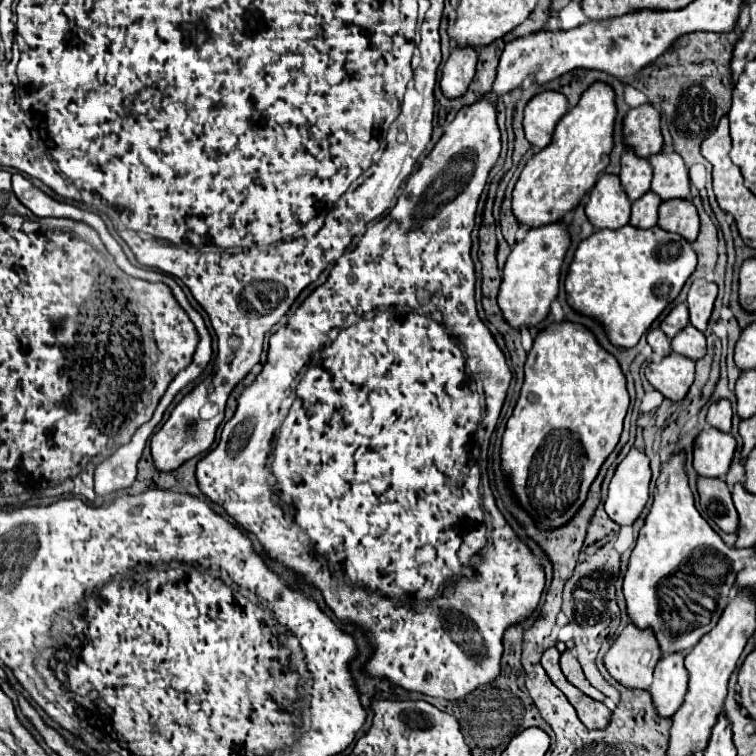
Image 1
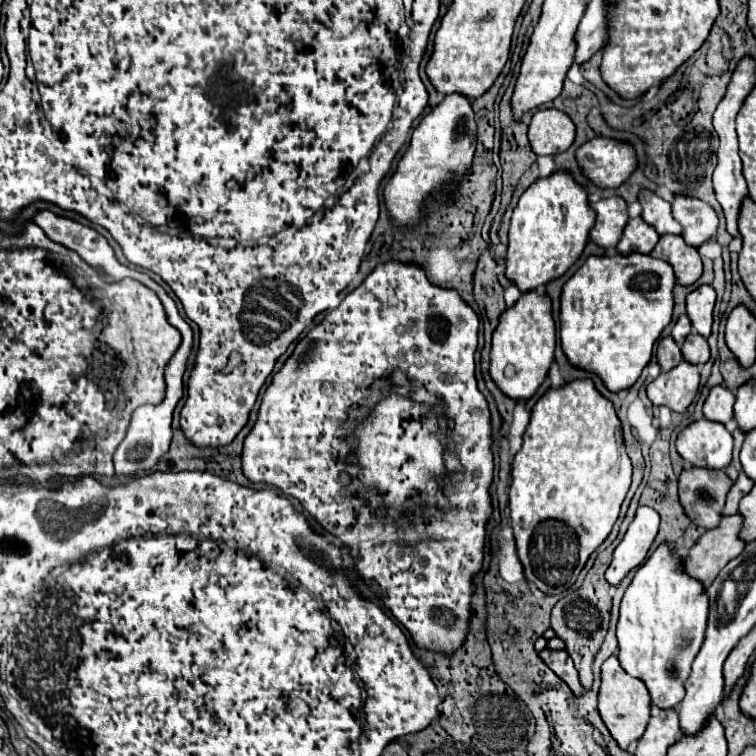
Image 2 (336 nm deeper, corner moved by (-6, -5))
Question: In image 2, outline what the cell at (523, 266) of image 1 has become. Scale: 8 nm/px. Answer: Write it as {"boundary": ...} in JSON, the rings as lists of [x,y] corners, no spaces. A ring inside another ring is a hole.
{"boundary":[[[536,290],[524,292],[514,306],[500,314],[500,322],[492,336],[490,354],[490,376],[500,386],[500,390],[514,398],[530,398],[538,386],[544,382],[548,368],[554,360],[556,346],[556,324],[552,320],[552,300],[548,294],[538,294]]]}

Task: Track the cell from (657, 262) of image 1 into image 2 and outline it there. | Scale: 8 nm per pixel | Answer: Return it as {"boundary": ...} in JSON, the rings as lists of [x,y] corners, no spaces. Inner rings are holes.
{"boundary":[[[630,252],[630,254],[604,254],[588,256],[586,262],[574,272],[574,276],[564,284],[560,302],[560,340],[562,350],[570,364],[596,372],[608,390],[618,392],[630,388],[642,368],[650,362],[654,342],[662,330],[672,320],[674,310],[674,286],[676,274],[672,266],[664,260],[656,260],[650,254]]]}

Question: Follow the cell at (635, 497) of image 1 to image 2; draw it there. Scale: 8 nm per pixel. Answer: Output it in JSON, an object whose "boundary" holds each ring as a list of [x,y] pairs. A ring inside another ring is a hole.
{"boundary":[[[640,504],[622,542],[616,546],[612,554],[612,562],[606,570],[606,580],[610,584],[614,586],[620,584],[620,580],[632,568],[640,566],[646,560],[646,554],[658,534],[658,524],[660,524],[660,514],[654,508]]]}

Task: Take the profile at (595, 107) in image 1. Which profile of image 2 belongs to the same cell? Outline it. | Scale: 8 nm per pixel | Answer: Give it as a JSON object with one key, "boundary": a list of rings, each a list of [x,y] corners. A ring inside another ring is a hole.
{"boundary":[[[556,170],[532,182],[520,196],[510,220],[506,276],[522,292],[560,278],[580,258],[588,242],[588,232],[594,226],[594,216],[596,212],[588,202],[586,188],[568,170]]]}

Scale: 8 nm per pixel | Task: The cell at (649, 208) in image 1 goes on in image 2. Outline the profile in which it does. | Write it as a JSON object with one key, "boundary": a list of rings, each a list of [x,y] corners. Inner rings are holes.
{"boundary":[[[640,216],[638,218],[632,218],[628,220],[626,228],[624,228],[624,234],[622,234],[622,240],[618,242],[618,252],[620,254],[628,254],[632,250],[632,246],[636,246],[638,252],[642,254],[650,254],[652,248],[656,246],[658,242],[658,234],[656,230],[652,230],[652,226],[648,226]]]}

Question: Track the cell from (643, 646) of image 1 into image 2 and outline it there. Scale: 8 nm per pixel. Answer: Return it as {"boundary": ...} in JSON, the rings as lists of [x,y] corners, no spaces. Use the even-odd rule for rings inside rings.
{"boundary":[[[610,656],[602,664],[602,686],[600,686],[600,696],[598,696],[598,712],[610,730],[612,738],[620,744],[620,748],[628,748],[632,740],[638,740],[648,724],[650,718],[650,698],[648,698],[648,688],[638,680],[626,674],[626,670],[620,666],[616,656]]]}

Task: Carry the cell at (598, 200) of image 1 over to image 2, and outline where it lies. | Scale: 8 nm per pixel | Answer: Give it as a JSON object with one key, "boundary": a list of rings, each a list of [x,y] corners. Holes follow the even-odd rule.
{"boundary":[[[610,196],[594,202],[592,208],[596,210],[596,224],[590,230],[590,238],[602,248],[614,248],[630,220],[628,204],[620,196]]]}

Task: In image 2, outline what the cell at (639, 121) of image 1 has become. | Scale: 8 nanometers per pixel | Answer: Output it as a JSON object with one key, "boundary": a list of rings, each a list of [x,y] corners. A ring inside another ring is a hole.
{"boundary":[[[596,136],[592,142],[586,142],[584,146],[580,146],[576,156],[578,156],[578,162],[580,162],[584,174],[588,178],[592,178],[592,182],[600,188],[618,188],[638,168],[638,158],[636,158],[634,146],[630,142],[624,142],[624,140],[618,140],[618,138]]]}

